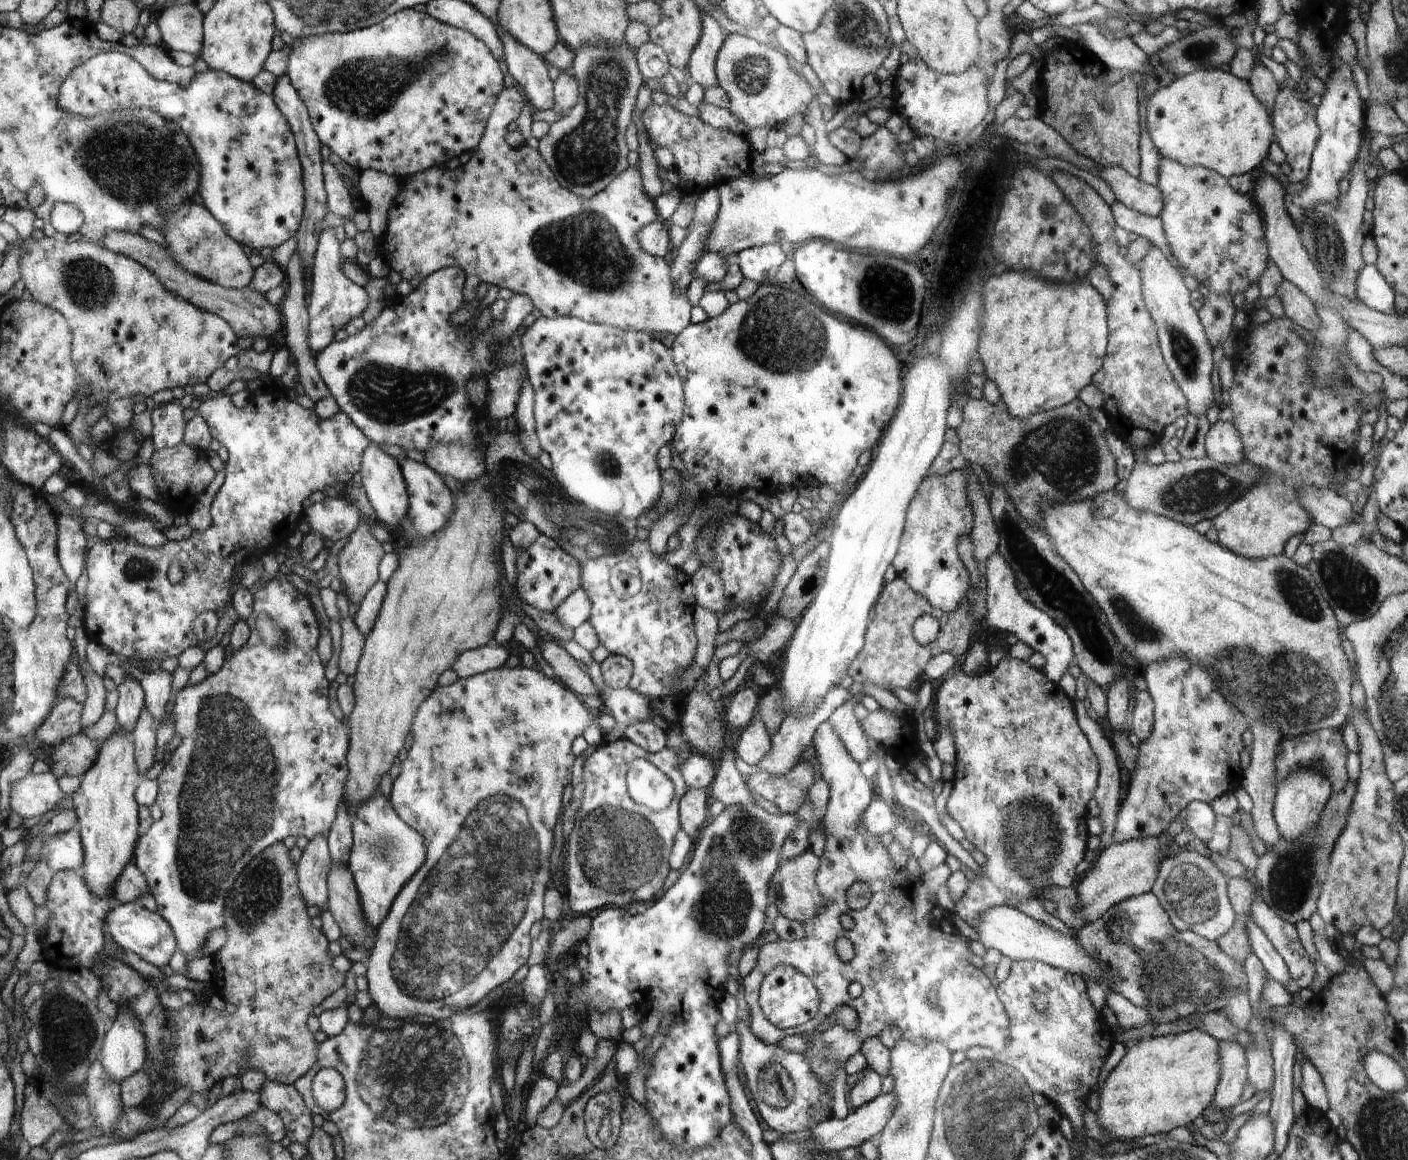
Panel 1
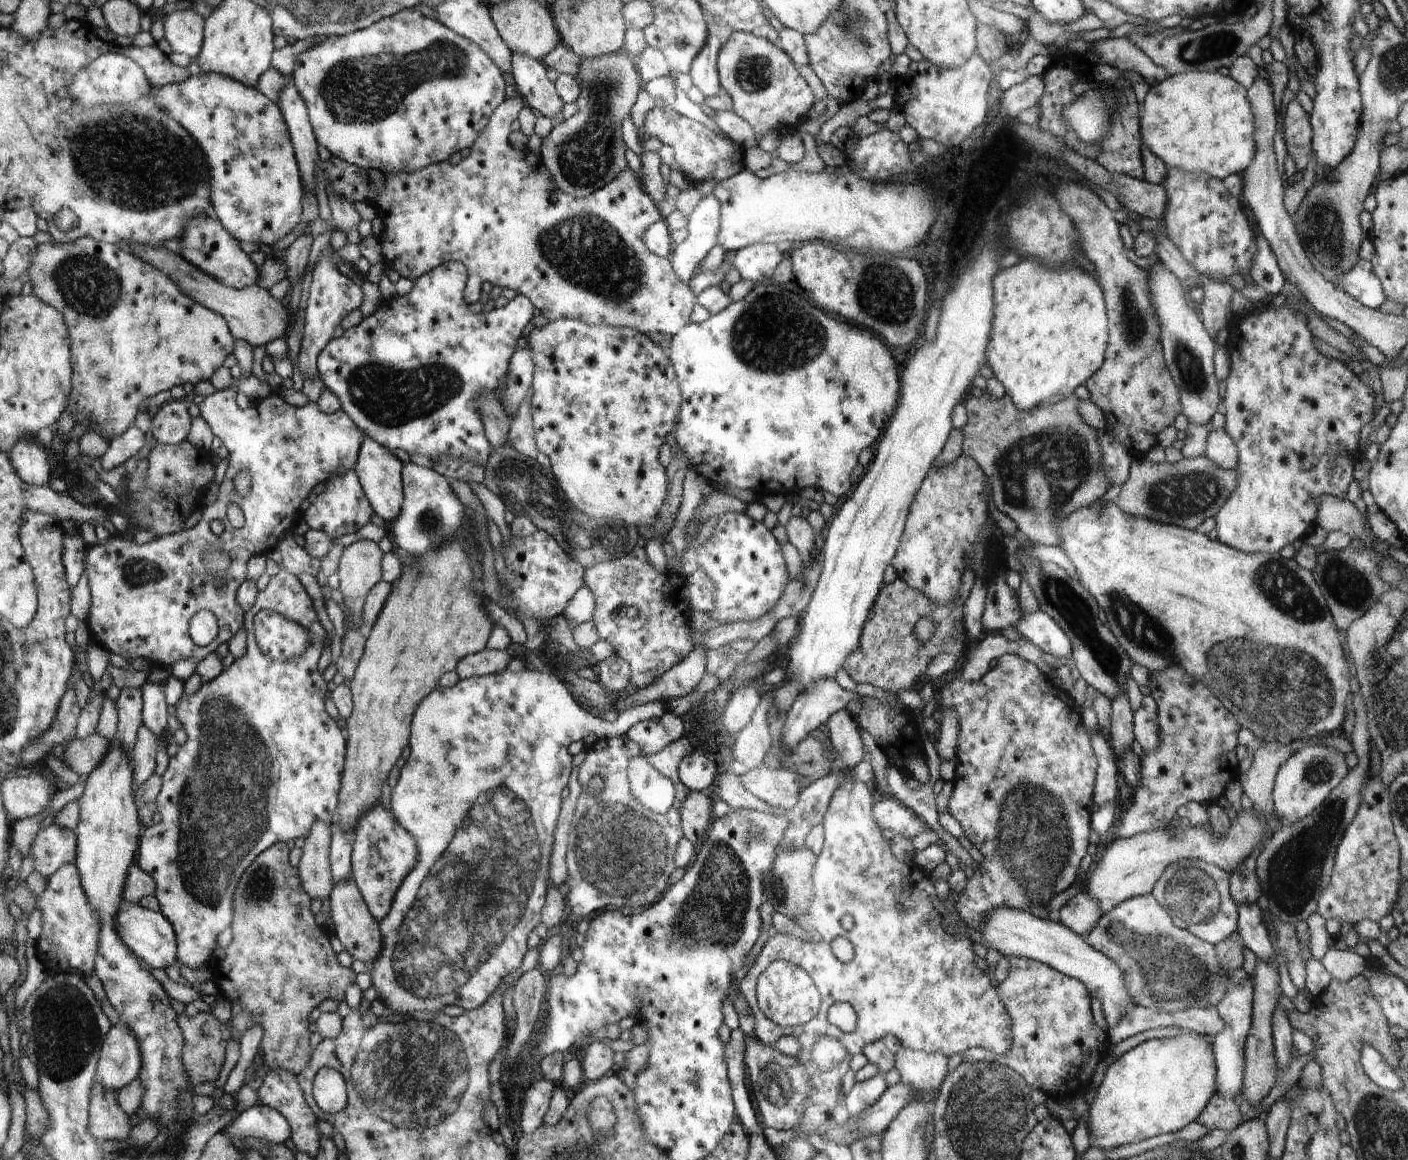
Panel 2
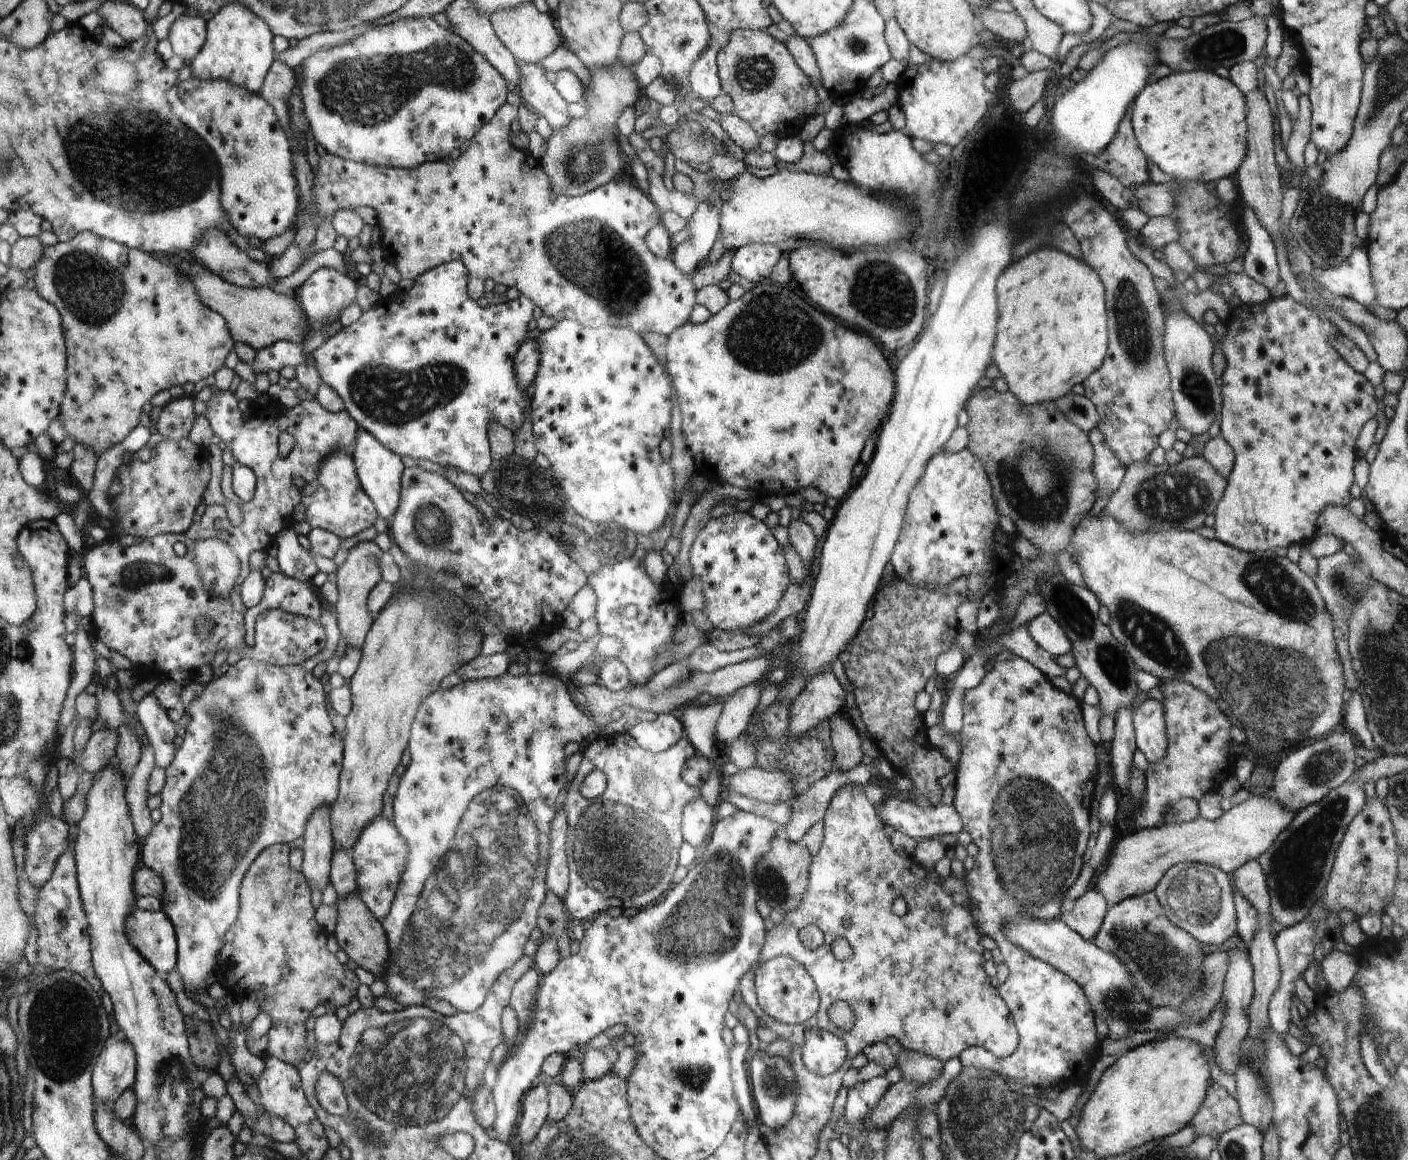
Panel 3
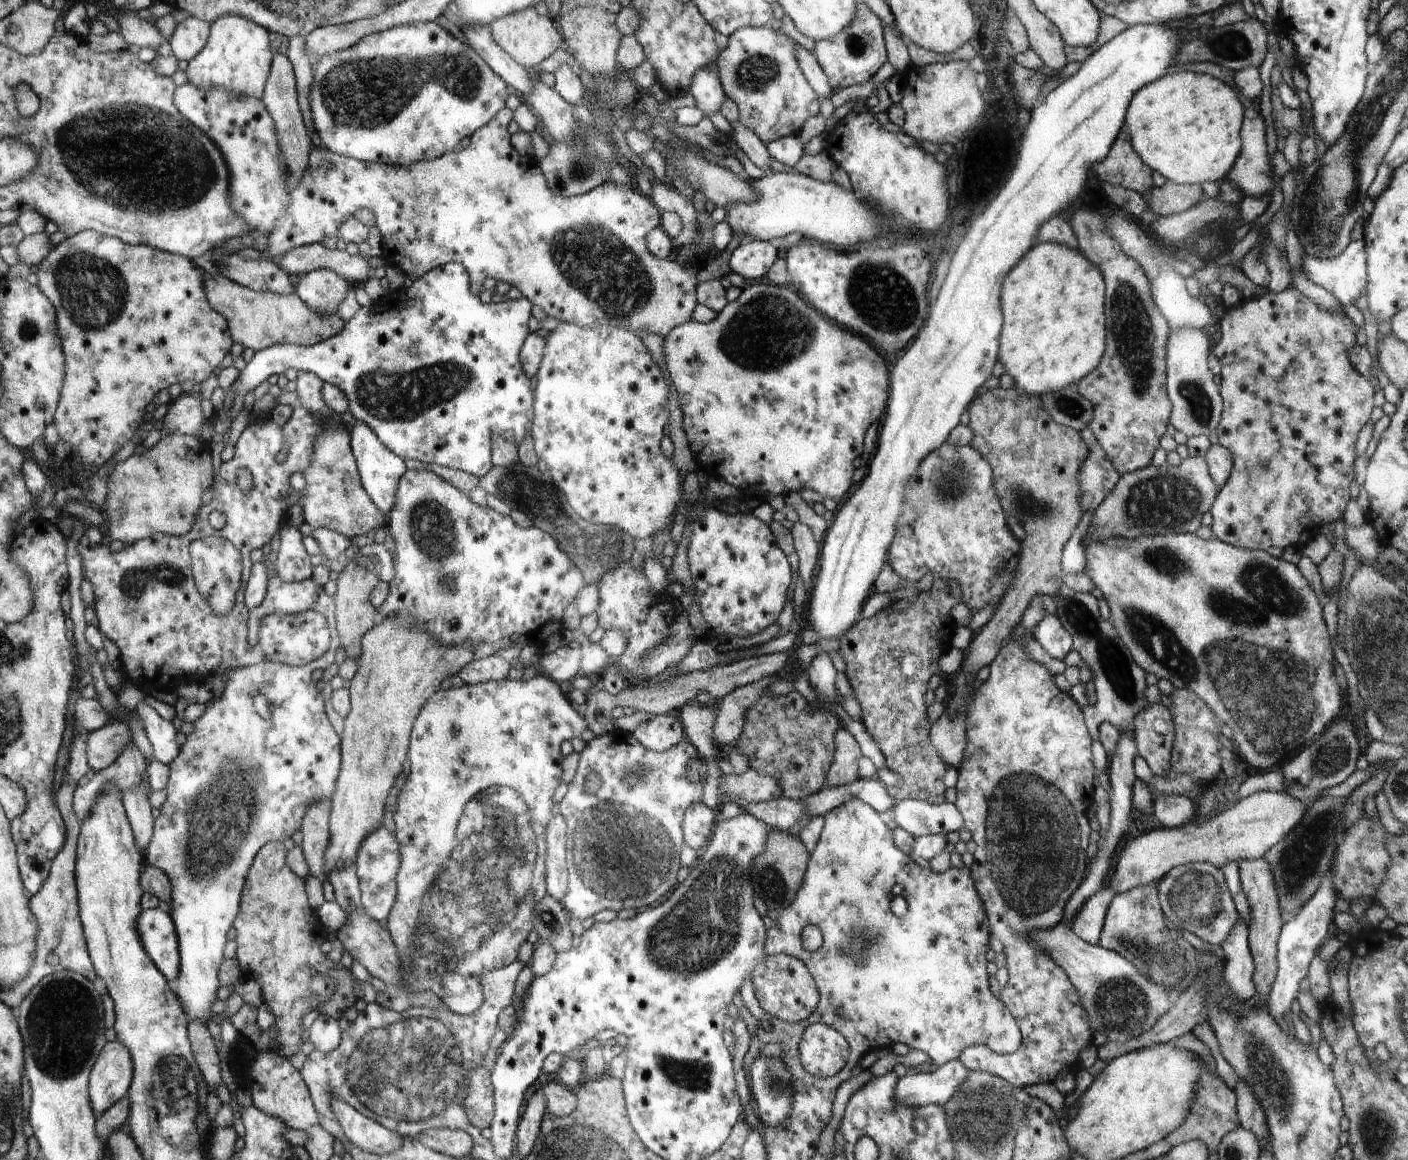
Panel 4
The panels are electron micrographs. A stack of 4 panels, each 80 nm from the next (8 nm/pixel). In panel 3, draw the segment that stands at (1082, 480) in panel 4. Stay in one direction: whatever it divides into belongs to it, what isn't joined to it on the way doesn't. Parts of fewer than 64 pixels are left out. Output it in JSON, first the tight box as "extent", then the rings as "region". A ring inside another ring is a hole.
{"extent":[1087,429,1127,499],"region":[[[1093,429],[1087,432],[1091,440],[1093,460],[1092,474],[1096,476],[1096,499],[1103,496],[1110,496],[1118,489],[1127,468],[1122,466],[1118,456],[1106,446],[1102,434]]]}

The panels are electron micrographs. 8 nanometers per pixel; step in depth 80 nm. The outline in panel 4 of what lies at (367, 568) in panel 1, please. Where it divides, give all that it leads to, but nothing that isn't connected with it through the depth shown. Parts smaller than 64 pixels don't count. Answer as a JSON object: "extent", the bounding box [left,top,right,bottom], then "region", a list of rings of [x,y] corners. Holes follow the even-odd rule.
{"extent":[333,550,379,662],"region":[[[369,550],[355,551],[350,558],[346,559],[346,566],[339,572],[340,576],[337,579],[338,590],[333,596],[335,600],[335,622],[340,643],[345,650],[346,658],[352,658],[356,662],[362,656],[362,639],[375,628],[378,621],[376,619],[378,610],[370,602],[370,594],[376,588],[379,576],[372,574],[364,566],[360,566],[356,560],[360,553],[364,556],[366,552],[369,553]]]}

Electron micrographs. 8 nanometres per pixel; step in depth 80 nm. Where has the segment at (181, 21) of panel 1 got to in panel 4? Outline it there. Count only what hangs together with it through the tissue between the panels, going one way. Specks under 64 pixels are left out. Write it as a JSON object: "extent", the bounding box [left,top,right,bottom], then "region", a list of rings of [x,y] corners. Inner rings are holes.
{"extent":[169,16,210,61],"region":[[[192,16],[177,24],[169,39],[173,56],[177,61],[194,60],[203,51],[204,46],[207,46],[208,30],[210,26],[203,19],[192,18]]]}

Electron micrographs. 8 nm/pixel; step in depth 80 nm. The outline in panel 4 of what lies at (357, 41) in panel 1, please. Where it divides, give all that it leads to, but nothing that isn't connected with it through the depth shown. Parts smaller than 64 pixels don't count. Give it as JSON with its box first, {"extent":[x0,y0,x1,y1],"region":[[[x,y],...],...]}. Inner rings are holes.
{"extent":[309,21,509,166],"region":[[[434,21],[402,24],[380,34],[370,34],[346,50],[315,60],[313,71],[309,99],[318,138],[335,154],[361,162],[408,166],[414,160],[434,160],[488,124],[505,108],[504,102],[509,97],[504,80],[469,44],[460,42]]]}

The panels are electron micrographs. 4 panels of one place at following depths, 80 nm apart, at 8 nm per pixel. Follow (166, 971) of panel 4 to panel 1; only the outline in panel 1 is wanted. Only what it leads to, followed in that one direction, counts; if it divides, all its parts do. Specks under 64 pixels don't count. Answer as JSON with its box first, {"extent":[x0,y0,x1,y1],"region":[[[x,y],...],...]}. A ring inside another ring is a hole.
{"extent":[105,900,178,968],"region":[[[140,900],[133,903],[121,903],[111,911],[107,916],[105,932],[108,940],[115,941],[125,950],[136,952],[158,968],[169,963],[178,944],[171,925],[163,918],[163,915],[152,912]]]}

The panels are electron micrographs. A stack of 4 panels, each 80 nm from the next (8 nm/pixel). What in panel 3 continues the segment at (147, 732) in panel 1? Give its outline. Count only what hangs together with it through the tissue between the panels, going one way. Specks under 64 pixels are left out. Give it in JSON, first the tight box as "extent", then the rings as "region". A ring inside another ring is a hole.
{"extent":[126,740,156,842],"region":[[[148,740],[148,744],[143,746],[144,758],[142,764],[136,768],[130,779],[126,794],[128,796],[128,806],[134,818],[136,832],[138,832],[142,842],[148,839],[154,830],[155,822],[152,820],[152,810],[148,806],[148,800],[152,792],[150,792],[150,780],[152,774],[156,770],[156,752],[152,748],[152,742]]]}

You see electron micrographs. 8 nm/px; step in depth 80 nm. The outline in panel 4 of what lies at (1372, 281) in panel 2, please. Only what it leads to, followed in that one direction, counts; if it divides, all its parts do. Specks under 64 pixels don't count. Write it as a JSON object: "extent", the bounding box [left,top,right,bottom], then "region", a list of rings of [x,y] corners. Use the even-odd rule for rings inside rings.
{"extent":[1302,240,1367,307],"region":[[[1363,240],[1350,242],[1342,254],[1334,259],[1322,260],[1305,254],[1302,270],[1310,282],[1330,292],[1342,307],[1366,291],[1367,255]]]}

